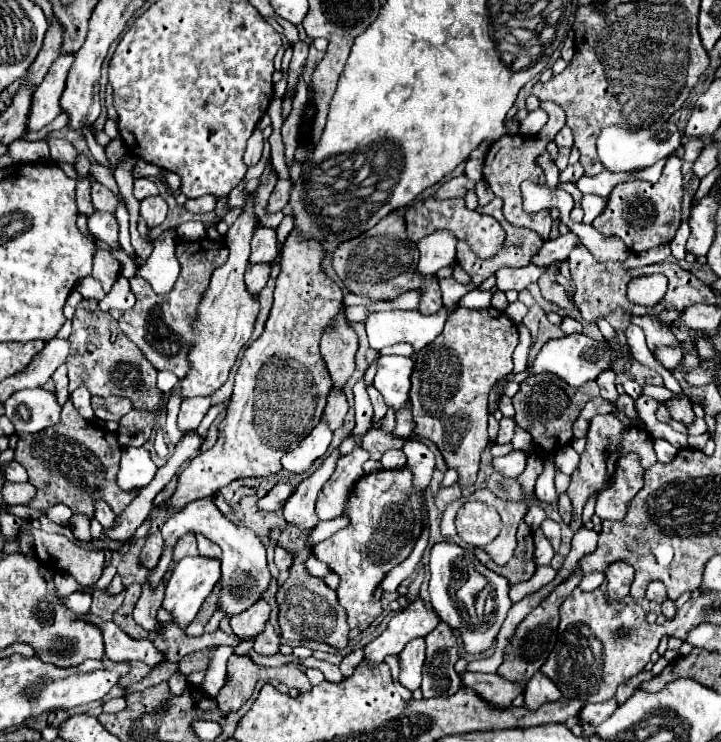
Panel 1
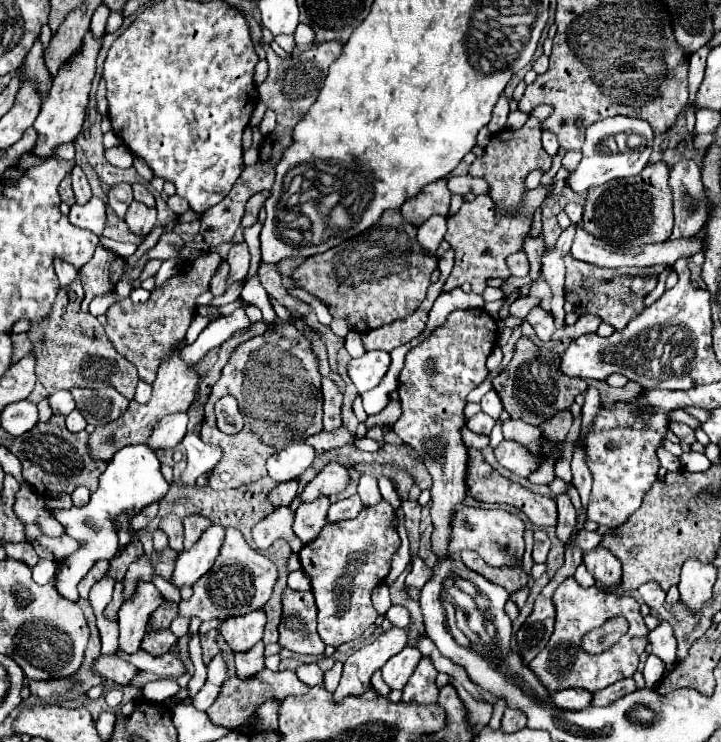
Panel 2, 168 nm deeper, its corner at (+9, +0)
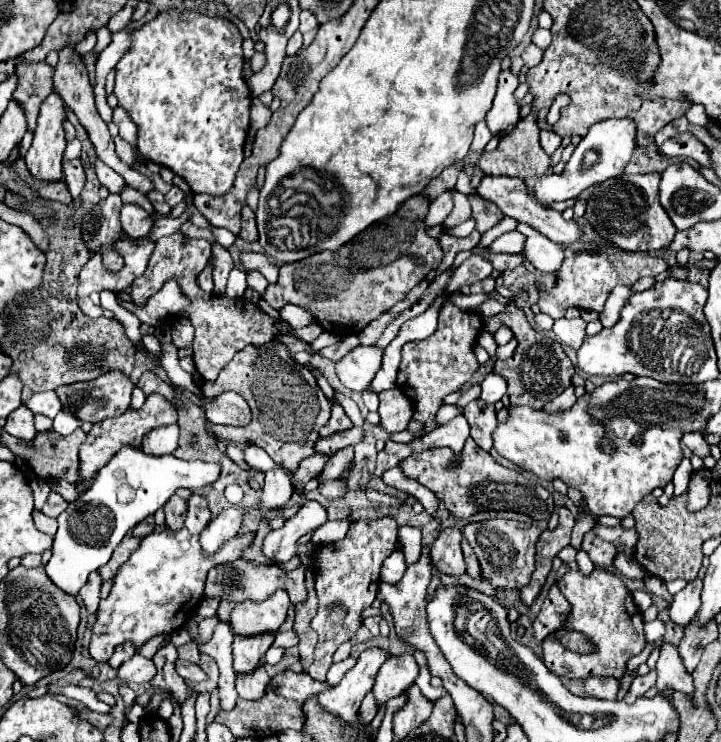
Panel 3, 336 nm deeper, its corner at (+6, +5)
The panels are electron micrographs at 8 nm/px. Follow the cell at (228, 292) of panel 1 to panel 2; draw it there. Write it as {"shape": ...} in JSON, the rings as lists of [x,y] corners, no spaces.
{"shape":[[[181,341],[177,345],[177,349],[171,353],[171,357],[161,363],[159,373],[157,373],[157,379],[153,383],[153,395],[151,395],[151,399],[147,403],[141,405],[141,403],[131,401],[129,403],[129,409],[117,421],[111,421],[109,425],[95,427],[95,431],[89,435],[89,455],[93,459],[109,461],[119,449],[123,449],[127,445],[135,445],[135,443],[145,443],[147,437],[151,435],[155,423],[159,423],[167,415],[181,413],[181,411],[187,411],[189,409],[189,405],[193,403],[193,397],[195,397],[195,391],[197,391],[199,377],[195,375],[195,371],[191,371],[189,365],[185,365],[181,361],[179,347],[183,347],[183,345],[185,343]]]}

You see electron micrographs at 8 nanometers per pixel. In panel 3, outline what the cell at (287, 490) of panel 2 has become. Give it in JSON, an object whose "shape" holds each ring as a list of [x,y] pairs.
{"shape":[[[312,454],[312,456],[304,458],[304,460],[300,462],[300,466],[294,470],[294,474],[292,474],[292,482],[294,482],[294,484],[302,484],[302,486],[306,486],[310,480],[318,478],[318,474],[322,472],[326,460],[328,460],[328,458],[322,456],[322,454]]]}

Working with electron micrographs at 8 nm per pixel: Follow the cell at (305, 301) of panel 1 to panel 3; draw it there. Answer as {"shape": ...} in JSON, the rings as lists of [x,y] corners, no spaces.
{"shape":[[[268,342],[264,346],[246,346],[234,356],[232,362],[218,374],[214,382],[202,386],[205,396],[216,397],[232,390],[248,402],[252,410],[252,422],[248,428],[216,426],[206,420],[206,432],[210,436],[224,436],[224,440],[240,444],[256,444],[264,448],[274,462],[282,462],[288,470],[296,470],[300,460],[314,454],[314,442],[318,440],[318,430],[330,418],[330,402],[318,388],[314,374],[306,366],[294,364],[294,356],[284,342]]]}

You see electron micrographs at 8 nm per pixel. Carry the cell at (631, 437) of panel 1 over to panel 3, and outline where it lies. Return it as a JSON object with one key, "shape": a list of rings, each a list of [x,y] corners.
{"shape":[[[560,506],[558,514],[560,514],[560,524],[556,526],[556,530],[544,530],[540,535],[538,544],[536,544],[536,570],[532,574],[530,584],[526,584],[520,592],[522,602],[526,606],[530,606],[534,602],[534,598],[538,596],[538,592],[540,592],[540,588],[542,588],[542,584],[544,584],[550,568],[552,568],[552,558],[556,556],[556,552],[570,544],[574,514],[566,506]]]}

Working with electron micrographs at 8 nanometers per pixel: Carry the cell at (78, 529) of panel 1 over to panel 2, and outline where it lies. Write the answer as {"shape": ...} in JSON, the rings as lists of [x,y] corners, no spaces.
{"shape":[[[23,483],[19,493],[17,493],[17,501],[15,501],[15,513],[21,521],[25,523],[33,523],[37,527],[41,527],[43,535],[51,535],[51,537],[59,537],[63,535],[63,525],[59,525],[57,519],[53,519],[43,505],[43,497],[37,497],[37,493],[31,489],[31,485]]]}

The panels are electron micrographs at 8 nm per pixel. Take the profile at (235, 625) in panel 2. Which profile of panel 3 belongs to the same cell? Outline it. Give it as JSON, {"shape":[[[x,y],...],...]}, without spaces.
{"shape":[[[234,634],[234,670],[236,672],[252,672],[258,664],[262,664],[262,658],[270,644],[274,642],[274,634],[254,634],[254,636],[238,636]]]}

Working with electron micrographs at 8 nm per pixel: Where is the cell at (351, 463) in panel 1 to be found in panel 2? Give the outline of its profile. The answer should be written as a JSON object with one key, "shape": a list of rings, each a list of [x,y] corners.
{"shape":[[[319,497],[313,503],[299,505],[293,519],[293,531],[303,543],[311,543],[319,535],[319,531],[327,525],[327,509],[329,509],[327,497]]]}

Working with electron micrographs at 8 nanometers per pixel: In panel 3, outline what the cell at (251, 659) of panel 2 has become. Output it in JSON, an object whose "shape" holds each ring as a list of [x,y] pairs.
{"shape":[[[264,664],[254,668],[248,674],[236,674],[236,690],[240,698],[246,700],[258,700],[264,694],[264,688],[268,684],[270,676],[264,670]]]}

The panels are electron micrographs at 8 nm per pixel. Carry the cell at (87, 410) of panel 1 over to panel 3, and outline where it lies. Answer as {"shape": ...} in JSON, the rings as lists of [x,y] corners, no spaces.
{"shape":[[[54,390],[38,392],[28,402],[24,402],[34,414],[44,414],[48,418],[54,418],[62,410],[62,402]]]}

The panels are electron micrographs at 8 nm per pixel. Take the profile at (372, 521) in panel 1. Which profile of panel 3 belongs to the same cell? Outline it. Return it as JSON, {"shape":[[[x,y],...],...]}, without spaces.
{"shape":[[[392,516],[378,520],[358,520],[350,524],[348,534],[330,544],[322,544],[312,554],[316,592],[318,592],[318,614],[312,618],[312,628],[318,632],[316,656],[308,674],[314,680],[326,680],[326,672],[332,666],[332,654],[340,644],[348,642],[354,632],[362,626],[362,612],[372,606],[380,586],[380,568],[386,556],[396,550],[398,528]]]}

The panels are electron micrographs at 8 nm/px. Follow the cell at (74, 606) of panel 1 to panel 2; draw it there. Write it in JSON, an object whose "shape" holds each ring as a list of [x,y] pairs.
{"shape":[[[129,445],[119,449],[113,459],[107,463],[107,469],[99,477],[99,487],[95,493],[91,493],[91,499],[83,507],[71,507],[53,511],[53,517],[65,527],[65,535],[77,539],[79,549],[71,553],[69,557],[63,557],[59,569],[55,571],[55,589],[69,601],[77,601],[77,585],[87,575],[89,567],[93,567],[97,561],[109,561],[119,551],[115,519],[125,513],[129,517],[139,515],[145,507],[151,503],[159,503],[169,491],[169,483],[165,481],[161,473],[161,461],[157,459],[155,451],[147,445]]]}

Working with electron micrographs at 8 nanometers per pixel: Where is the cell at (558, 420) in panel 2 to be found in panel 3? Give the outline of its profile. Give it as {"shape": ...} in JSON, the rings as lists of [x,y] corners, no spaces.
{"shape":[[[570,386],[570,388],[566,388],[560,396],[556,396],[552,402],[548,402],[546,406],[544,406],[544,412],[548,412],[548,414],[560,414],[560,412],[566,412],[566,410],[570,410],[572,406],[576,404],[576,396],[574,396],[574,386]]]}

